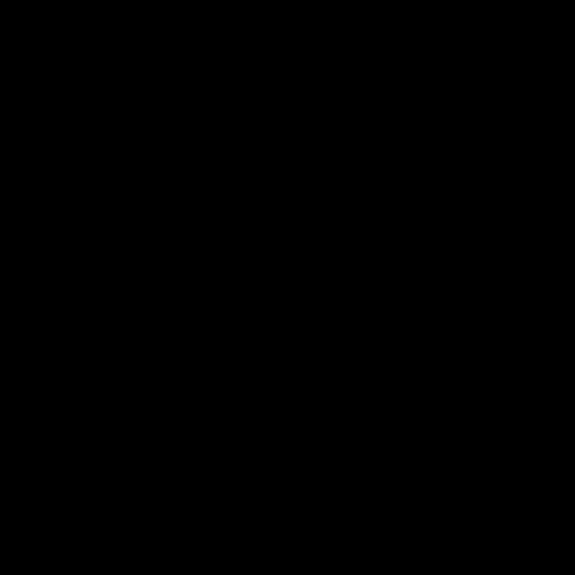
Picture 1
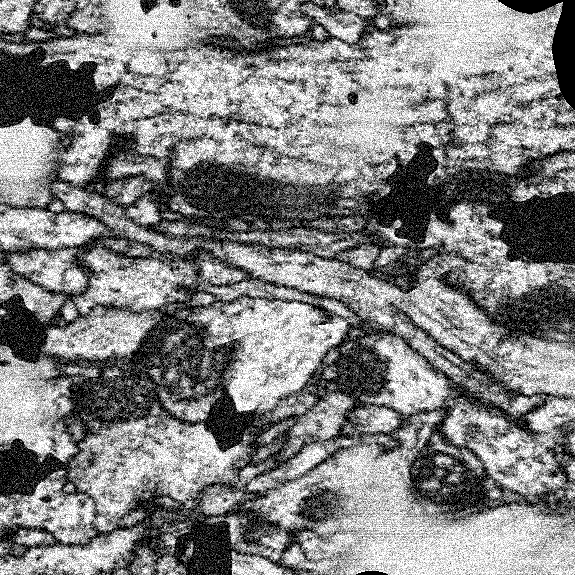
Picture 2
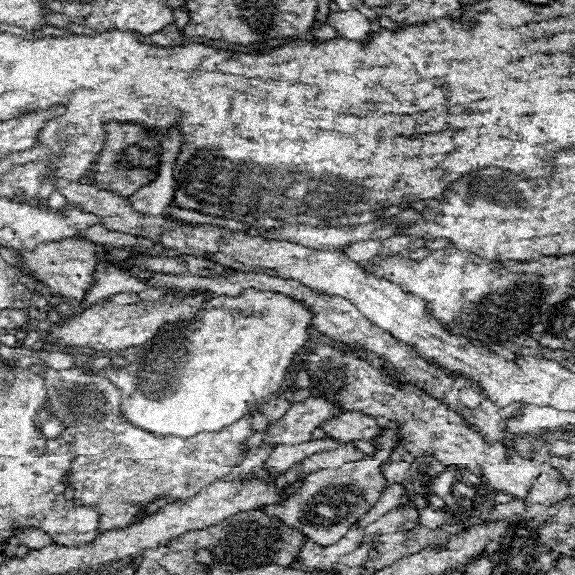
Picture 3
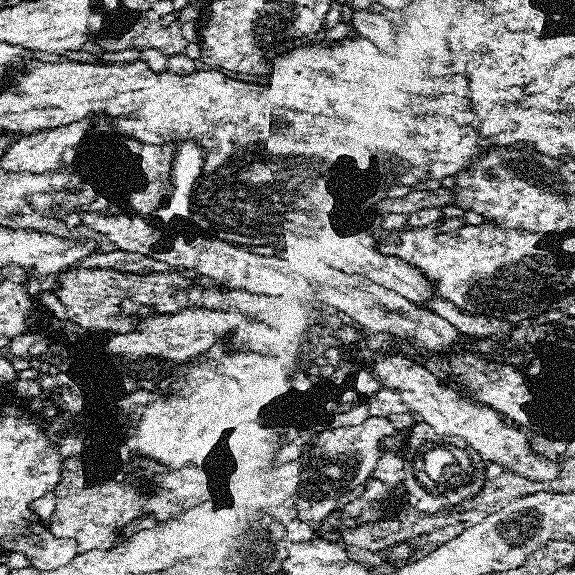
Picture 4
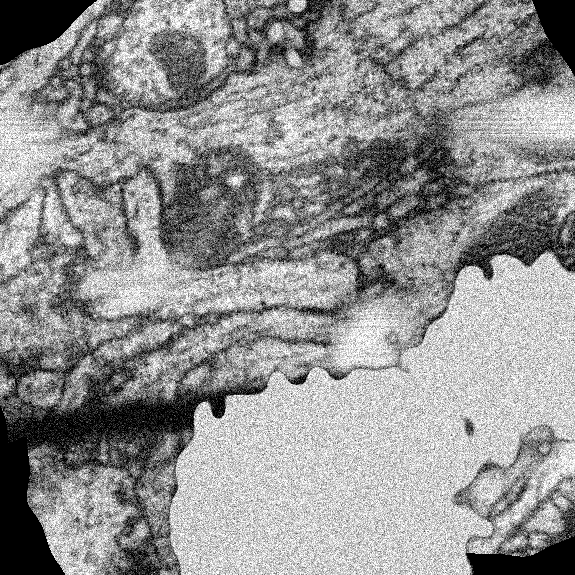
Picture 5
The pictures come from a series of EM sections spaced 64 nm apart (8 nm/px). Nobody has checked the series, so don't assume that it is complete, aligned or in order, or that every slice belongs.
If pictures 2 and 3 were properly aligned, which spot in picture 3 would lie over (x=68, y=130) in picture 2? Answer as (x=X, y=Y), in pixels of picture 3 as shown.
(x=67, y=124)

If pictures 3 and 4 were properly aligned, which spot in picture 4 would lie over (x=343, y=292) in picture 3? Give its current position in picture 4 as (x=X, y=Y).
(x=364, y=267)

